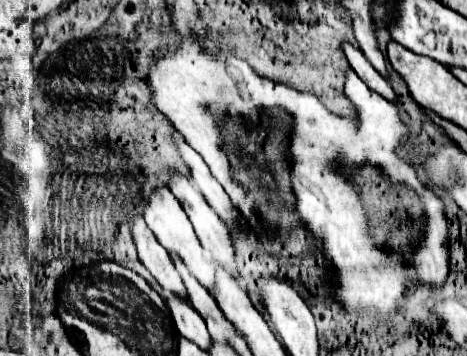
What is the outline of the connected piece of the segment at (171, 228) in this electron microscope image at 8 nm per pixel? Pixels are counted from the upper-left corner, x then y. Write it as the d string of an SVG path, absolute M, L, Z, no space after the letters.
M156 186L148 192L146 204L144 204L144 212L142 212L148 228L154 232L156 240L166 248L166 250L176 250L176 254L180 254L182 262L188 266L188 270L192 270L192 276L200 280L200 284L210 290L212 288L212 262L204 256L202 246L192 230L192 224L186 216L186 212L182 210L180 202L176 200L176 196L166 188L166 186Z

